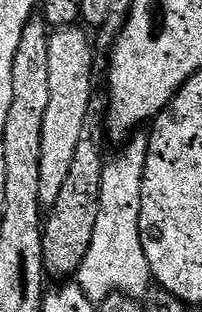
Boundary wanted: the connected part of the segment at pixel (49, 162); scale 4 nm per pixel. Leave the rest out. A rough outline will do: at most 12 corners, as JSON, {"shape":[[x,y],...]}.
{"shape":[[83,28],[50,36],[39,203],[51,209],[91,114]]}

